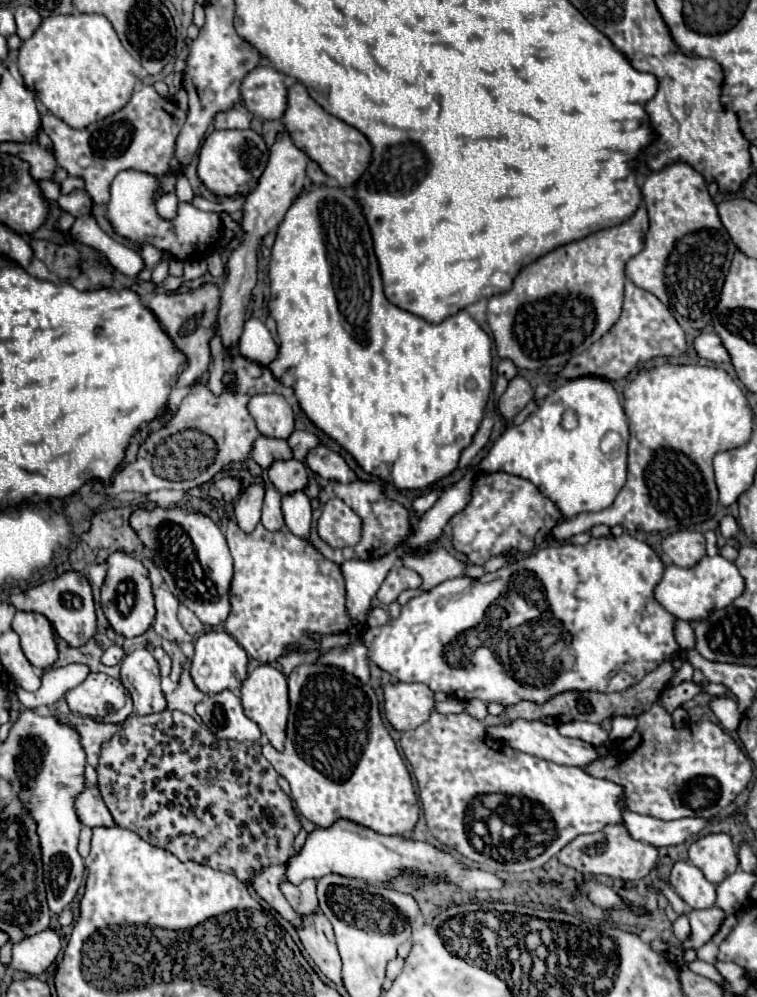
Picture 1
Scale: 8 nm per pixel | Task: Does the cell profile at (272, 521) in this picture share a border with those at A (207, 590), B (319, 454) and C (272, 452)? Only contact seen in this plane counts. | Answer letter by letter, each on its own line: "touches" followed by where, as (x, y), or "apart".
A: apart
B: apart
C: apart

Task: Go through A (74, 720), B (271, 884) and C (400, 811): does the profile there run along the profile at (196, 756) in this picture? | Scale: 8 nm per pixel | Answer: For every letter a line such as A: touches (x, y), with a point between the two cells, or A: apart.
A: touches (102, 743)
B: touches (264, 869)
C: touches (269, 762)

